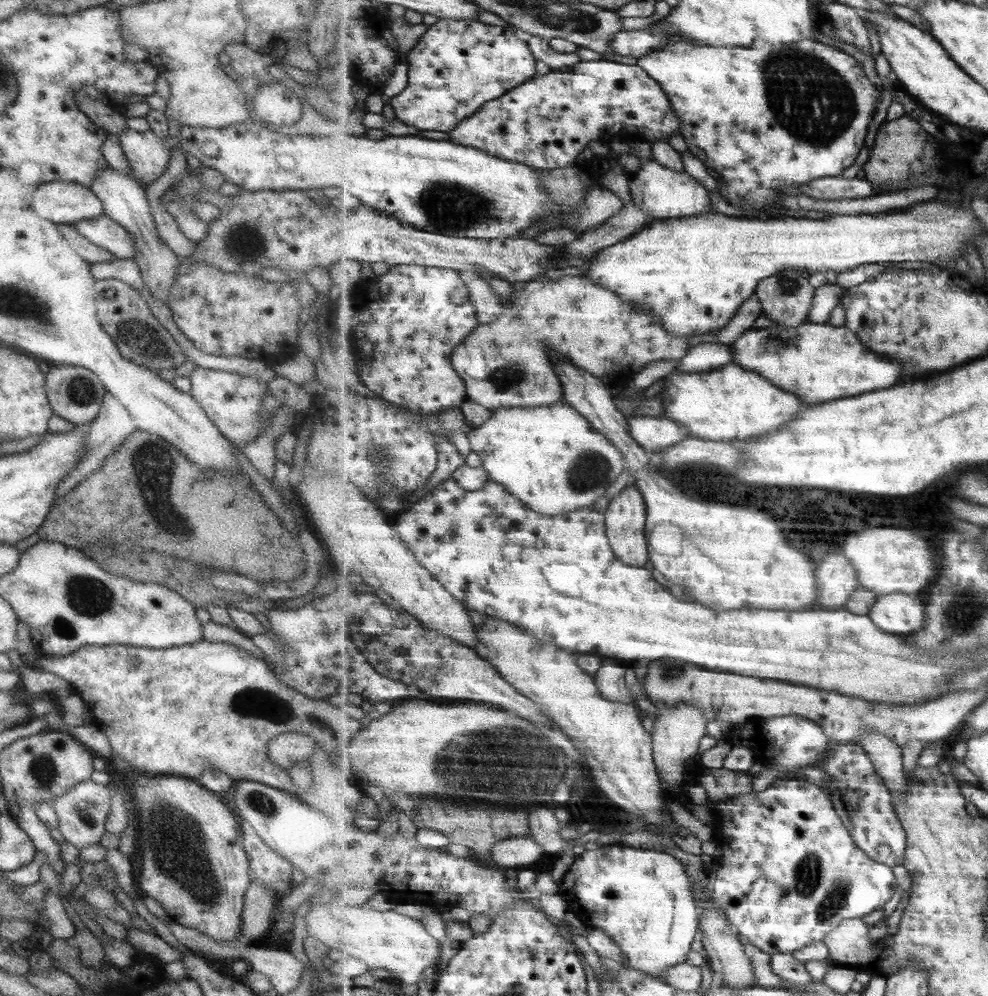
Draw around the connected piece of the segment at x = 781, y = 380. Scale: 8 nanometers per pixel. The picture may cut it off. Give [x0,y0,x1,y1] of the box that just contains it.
[731,321,908,406]

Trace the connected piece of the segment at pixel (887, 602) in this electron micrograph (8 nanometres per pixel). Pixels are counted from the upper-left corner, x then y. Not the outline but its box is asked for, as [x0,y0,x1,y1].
[869,595,928,636]

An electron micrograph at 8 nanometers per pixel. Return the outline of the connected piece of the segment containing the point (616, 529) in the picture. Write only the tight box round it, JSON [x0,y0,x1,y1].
[607,483,651,568]

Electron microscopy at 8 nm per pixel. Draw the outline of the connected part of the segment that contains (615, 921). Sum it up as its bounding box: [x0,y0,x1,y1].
[561,845,701,980]

